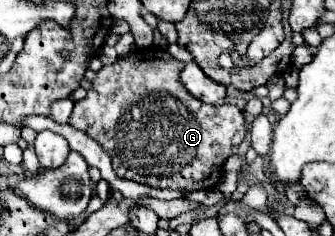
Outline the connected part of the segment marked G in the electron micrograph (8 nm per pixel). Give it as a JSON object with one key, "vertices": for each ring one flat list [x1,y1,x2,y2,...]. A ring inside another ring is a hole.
{"vertices":[[153,46,133,52,127,58,119,58,111,66,103,66,91,82,87,96,75,102,69,124,89,134,103,146,103,150,111,156,113,170,119,178,141,182,151,188,171,188,185,192,213,190,221,176,223,162,231,154,237,154,237,146,247,134,245,120,241,110,233,104,203,104,183,90,179,82,181,66,183,64,179,60]]}

